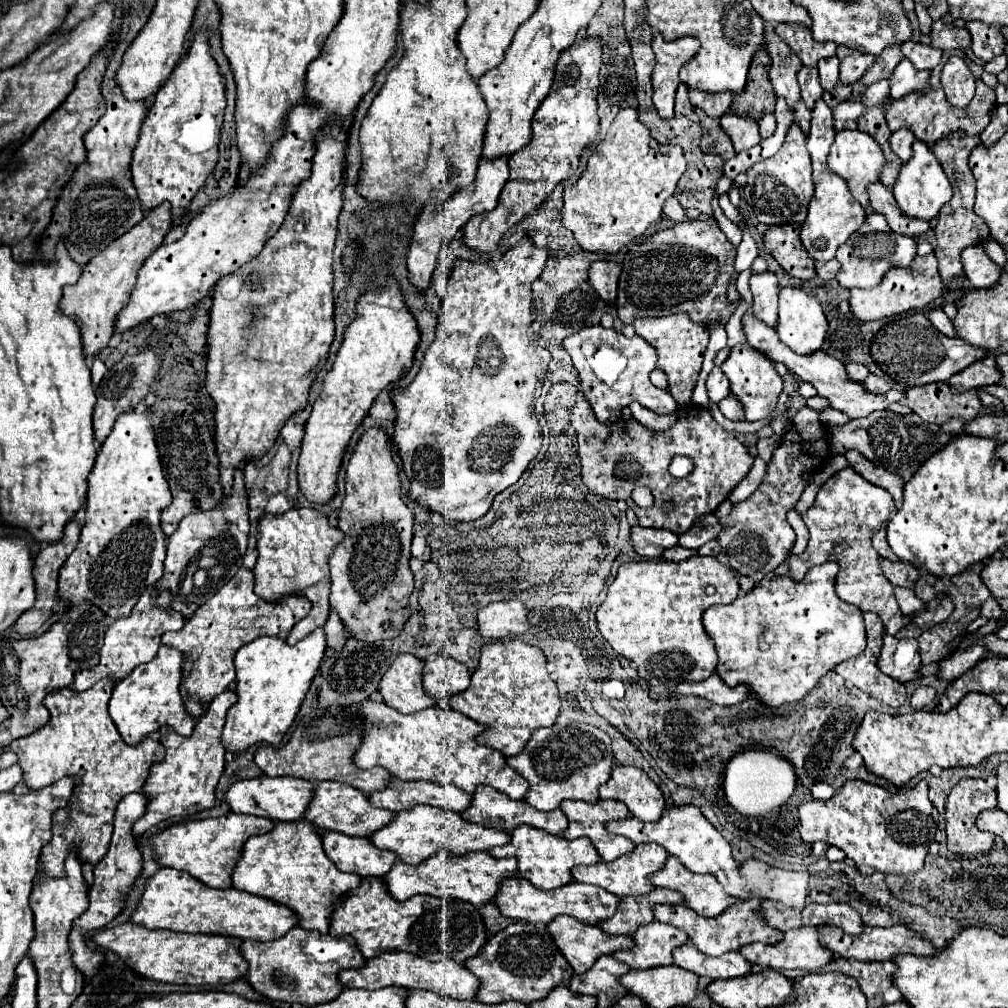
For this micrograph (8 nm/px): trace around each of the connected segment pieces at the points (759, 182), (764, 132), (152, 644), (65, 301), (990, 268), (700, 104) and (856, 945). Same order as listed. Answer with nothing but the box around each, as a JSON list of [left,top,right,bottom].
[[742,123,814,227],[758,115,776,139],[74,587,184,691],[60,201,174,353],[962,245,1000,289],[688,89,734,119],[822,925,934,961]]

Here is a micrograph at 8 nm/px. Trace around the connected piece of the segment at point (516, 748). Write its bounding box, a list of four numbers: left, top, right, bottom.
[450,639,560,757]

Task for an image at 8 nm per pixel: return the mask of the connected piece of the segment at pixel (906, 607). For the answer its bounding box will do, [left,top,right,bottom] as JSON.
[894,587,925,615]

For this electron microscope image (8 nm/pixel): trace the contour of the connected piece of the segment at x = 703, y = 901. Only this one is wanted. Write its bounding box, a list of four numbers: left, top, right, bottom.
[650,857,736,917]

